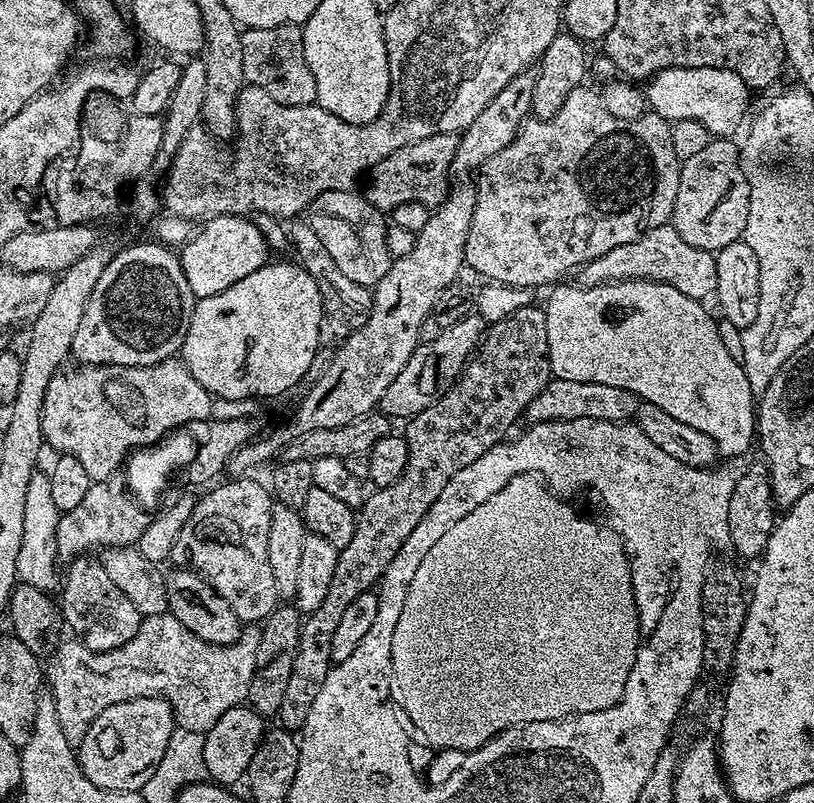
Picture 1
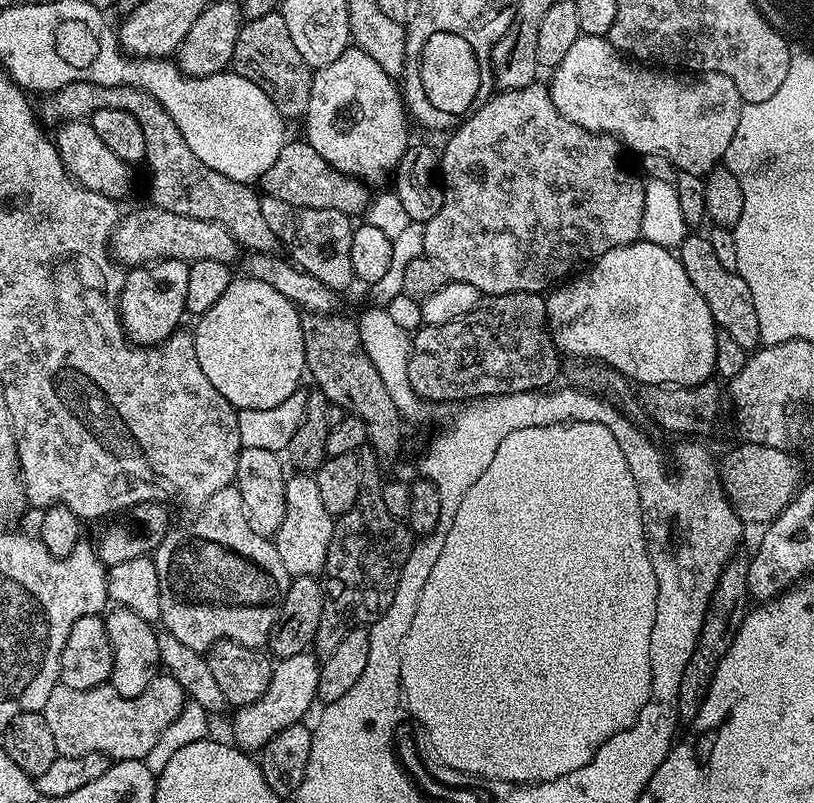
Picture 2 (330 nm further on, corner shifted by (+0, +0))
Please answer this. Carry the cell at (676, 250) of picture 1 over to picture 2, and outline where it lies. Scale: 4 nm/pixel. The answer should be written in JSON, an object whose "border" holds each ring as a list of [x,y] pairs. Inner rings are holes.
{"border":[[[689,234],[680,243],[678,259],[690,282],[694,282],[694,290],[706,298],[706,306],[710,306],[717,329],[730,334],[730,338],[734,338],[734,342],[738,342],[738,346],[745,350],[759,349],[762,341],[758,330],[758,314],[754,314],[754,298],[750,298],[750,286],[746,286],[739,272],[731,272],[722,266],[722,262],[714,255],[714,246],[710,246],[707,235]]]}

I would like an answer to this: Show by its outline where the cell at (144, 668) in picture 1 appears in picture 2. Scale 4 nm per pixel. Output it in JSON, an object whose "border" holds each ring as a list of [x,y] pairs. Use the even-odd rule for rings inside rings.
{"border":[[[158,674],[134,698],[118,694],[108,684],[100,684],[90,690],[70,690],[70,686],[57,683],[46,698],[44,717],[50,726],[54,746],[62,756],[81,756],[91,752],[103,752],[113,761],[143,760],[150,754],[154,742],[162,738],[162,730],[178,718],[183,710],[186,697],[182,686],[167,674]]]}

